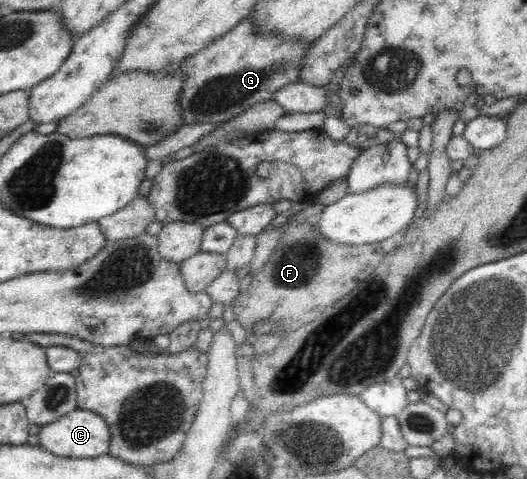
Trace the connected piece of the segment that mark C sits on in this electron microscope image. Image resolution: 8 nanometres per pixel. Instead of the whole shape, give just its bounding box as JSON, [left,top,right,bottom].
[33,408,110,458]

